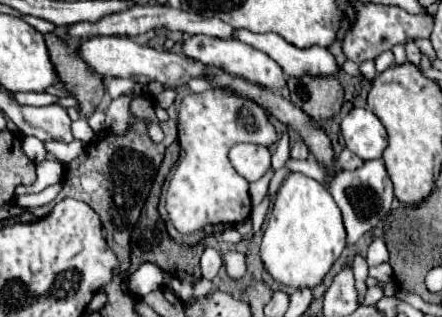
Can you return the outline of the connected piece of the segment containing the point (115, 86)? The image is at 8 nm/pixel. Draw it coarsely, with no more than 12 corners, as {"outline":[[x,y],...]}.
{"outline":[[111,77],[105,81],[111,99],[131,95],[135,81]]}

